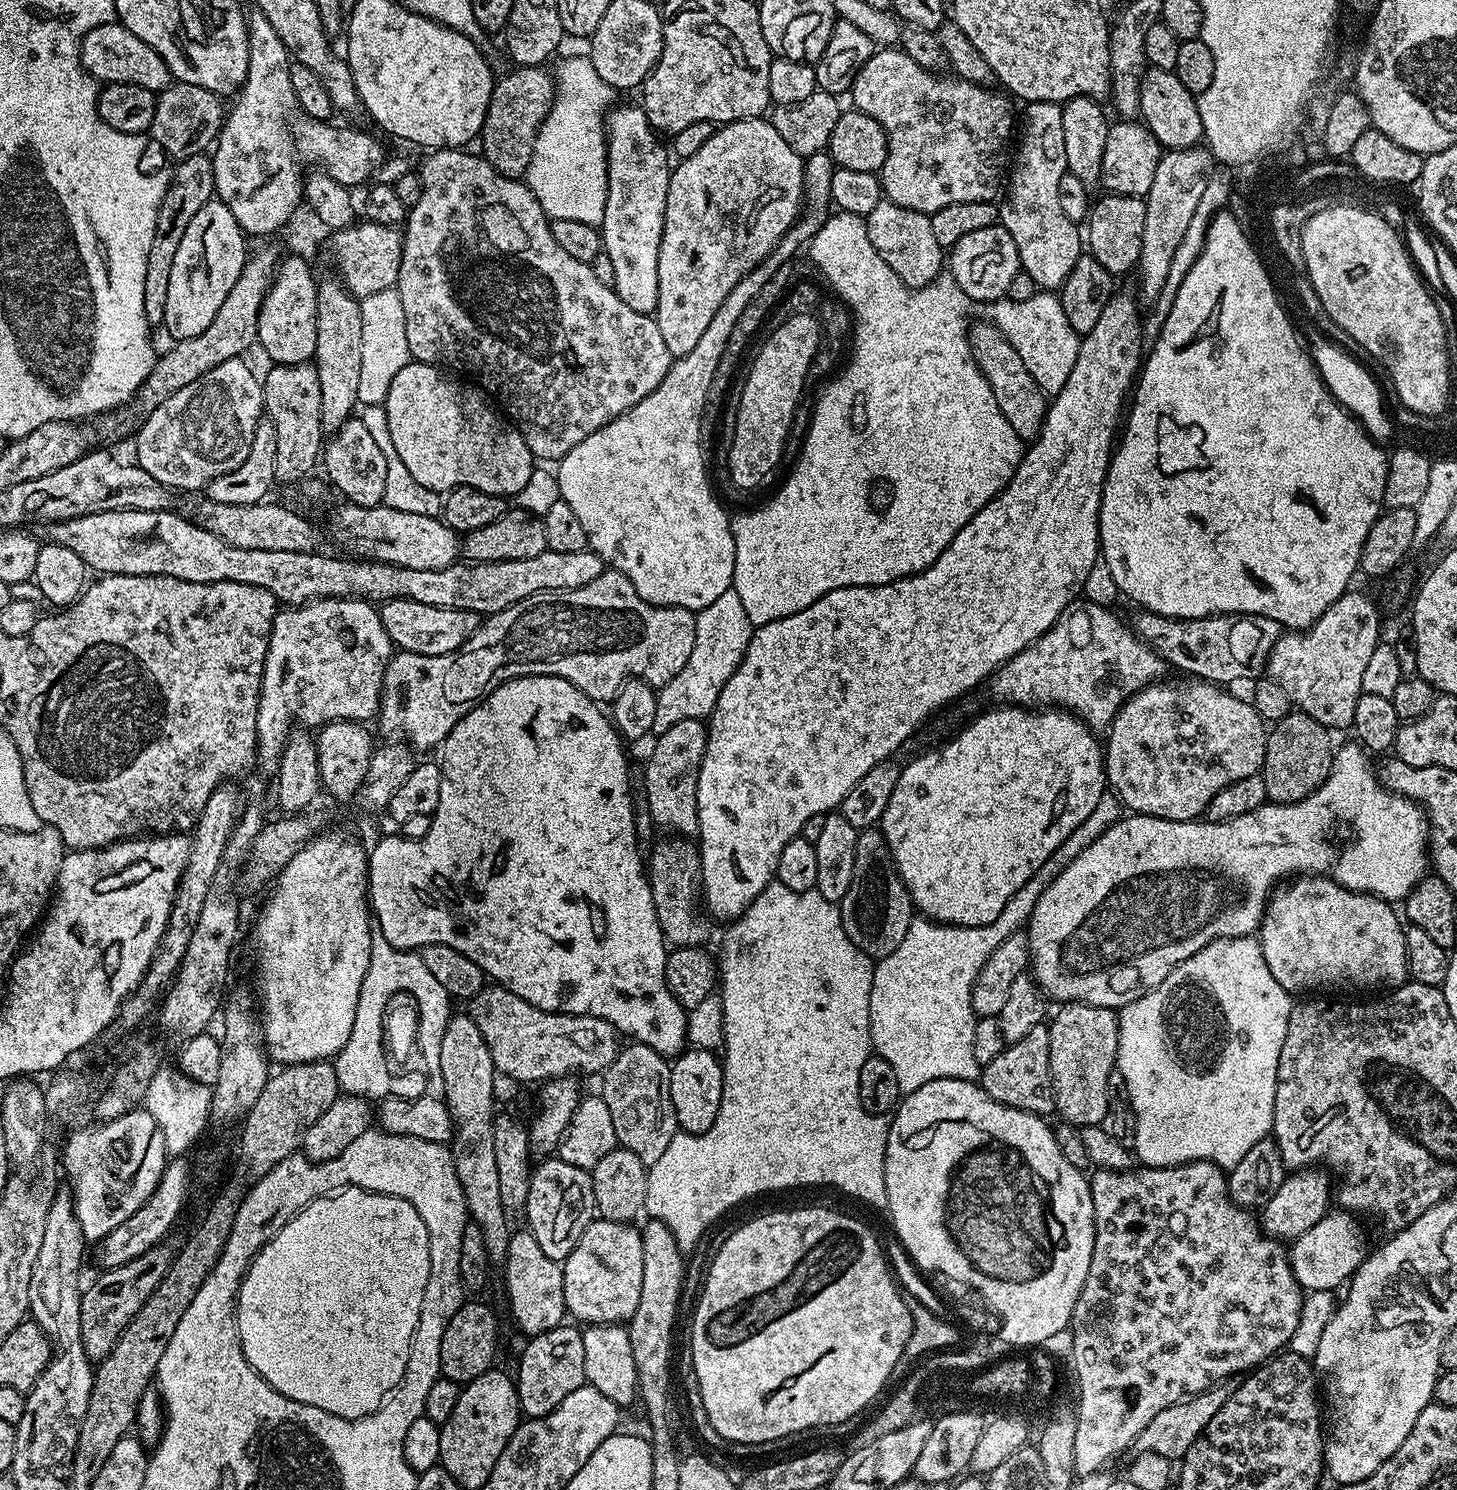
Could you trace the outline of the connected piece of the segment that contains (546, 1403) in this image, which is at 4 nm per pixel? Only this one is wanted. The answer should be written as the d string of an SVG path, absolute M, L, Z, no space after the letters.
M565 1322L546 1334L538 1334L527 1341L524 1353L520 1356L520 1369L514 1372L516 1393L520 1399L520 1411L525 1417L535 1418L550 1414L574 1390L586 1381L586 1353L582 1347L583 1331Z

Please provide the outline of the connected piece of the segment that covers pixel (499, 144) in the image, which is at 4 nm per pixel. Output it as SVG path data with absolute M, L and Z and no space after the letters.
M516 66L492 86L490 106L478 137L479 151L498 174L512 180L521 179L532 165L536 135L556 98L556 81L553 73L546 69L544 66Z

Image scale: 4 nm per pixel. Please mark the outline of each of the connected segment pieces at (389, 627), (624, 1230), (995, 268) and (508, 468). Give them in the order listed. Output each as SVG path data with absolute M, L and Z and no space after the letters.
M398 598L379 605L380 621L386 626L386 634L401 652L413 652L423 656L441 656L458 650L480 629L482 618L470 610L450 610L438 606L426 606L426 602Z
M597 1218L578 1238L574 1250L563 1262L564 1289L566 1290L566 1312L573 1321L581 1325L619 1324L632 1319L634 1310L638 1310L638 1298L642 1298L642 1238L637 1225L623 1220L605 1220Z
M1000 222L958 238L956 245L950 249L946 264L949 269L952 267L950 269L952 279L973 302L1005 299L1014 274L1018 274L1022 270L1018 246L1015 245L1014 238Z
M410 362L402 366L402 370L394 374L394 382L390 382L390 390L383 406L389 422L391 441L394 442L403 465L422 486L439 494L447 494L453 488L460 488L465 484L486 490L486 494L516 498L529 481L534 467L534 457L519 428L505 419L495 407L492 409L488 405L489 397L479 387L471 383L459 384L440 372L443 371L435 364Z

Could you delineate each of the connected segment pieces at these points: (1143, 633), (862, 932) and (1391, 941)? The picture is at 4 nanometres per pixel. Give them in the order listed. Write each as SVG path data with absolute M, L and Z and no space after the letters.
M1147 610L1139 614L1134 623L1136 635L1163 658L1165 665L1173 664L1189 677L1221 686L1232 686L1235 680L1252 682L1263 677L1270 654L1282 635L1282 626L1265 616L1225 614L1183 620Z
M879 827L866 828L859 833L858 846L854 850L854 878L838 907L842 927L850 942L854 942L854 946L858 946L858 950L867 956L888 956L898 950L902 938L906 938L906 930L910 930L910 922L914 918L912 896L896 869L884 833Z
M1304 874L1291 882L1281 883L1264 905L1264 917L1260 920L1258 929L1266 966L1270 966L1270 974L1274 974L1278 986L1282 986L1290 994L1316 994L1319 993L1316 992L1319 988L1324 994L1376 994L1381 990L1401 988L1409 979L1404 941L1405 925L1398 912L1396 917L1392 908L1395 907L1389 901L1367 896L1364 892L1352 892L1326 876Z

